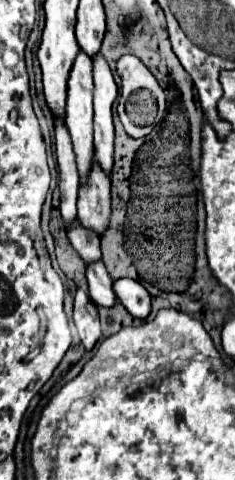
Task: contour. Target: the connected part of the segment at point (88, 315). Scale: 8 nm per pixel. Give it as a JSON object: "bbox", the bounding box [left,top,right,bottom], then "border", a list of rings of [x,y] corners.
{"bbox":[74,288,102,350],"border":[[[80,288],[74,298],[74,322],[84,348],[92,350],[100,340],[102,332],[100,332],[100,320],[98,320],[98,306],[90,300],[84,288]]]}

